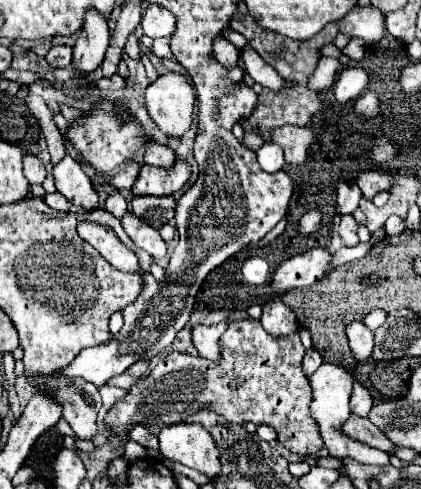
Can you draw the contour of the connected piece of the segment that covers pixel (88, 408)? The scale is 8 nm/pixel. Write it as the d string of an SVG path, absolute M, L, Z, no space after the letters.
M55 374L49 378L31 378L39 388L51 390L63 404L63 418L73 428L77 440L93 440L99 432L97 410L101 408L101 396L97 386L85 380L65 380Z

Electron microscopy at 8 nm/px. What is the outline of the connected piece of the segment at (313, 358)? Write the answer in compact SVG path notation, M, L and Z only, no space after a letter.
M309 348L309 350L307 350L307 354L305 354L305 358L303 358L303 370L305 370L305 374L307 374L307 376L311 376L311 374L313 374L322 363L323 359L317 350Z

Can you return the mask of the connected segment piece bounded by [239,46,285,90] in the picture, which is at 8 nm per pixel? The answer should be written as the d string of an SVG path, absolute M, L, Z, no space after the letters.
M243 46L239 58L245 62L245 70L257 84L269 86L271 90L281 90L281 86L285 86L285 80L269 64L265 64L251 46Z

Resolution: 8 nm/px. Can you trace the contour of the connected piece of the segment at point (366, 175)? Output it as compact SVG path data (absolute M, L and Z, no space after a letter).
M379 170L357 172L357 184L359 184L363 196L369 198L369 200L381 190L391 190L393 182L395 182L395 178L389 172L379 172Z

